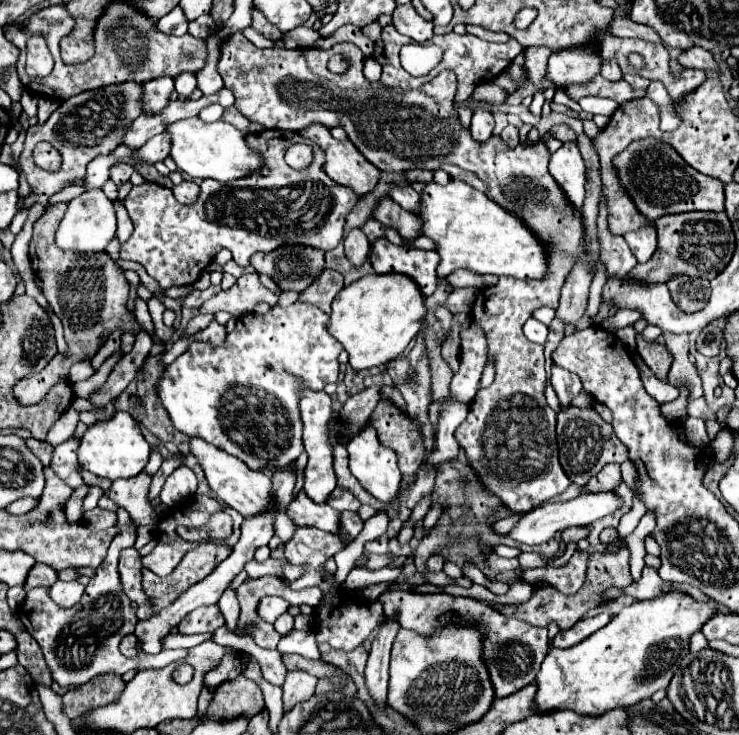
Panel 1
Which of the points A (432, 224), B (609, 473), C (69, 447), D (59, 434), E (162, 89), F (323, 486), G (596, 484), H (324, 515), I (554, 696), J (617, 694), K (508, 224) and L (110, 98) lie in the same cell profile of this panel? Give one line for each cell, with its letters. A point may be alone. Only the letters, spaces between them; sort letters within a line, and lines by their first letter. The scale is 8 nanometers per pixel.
A K
B G
C
D
E
F
H
I J
L

